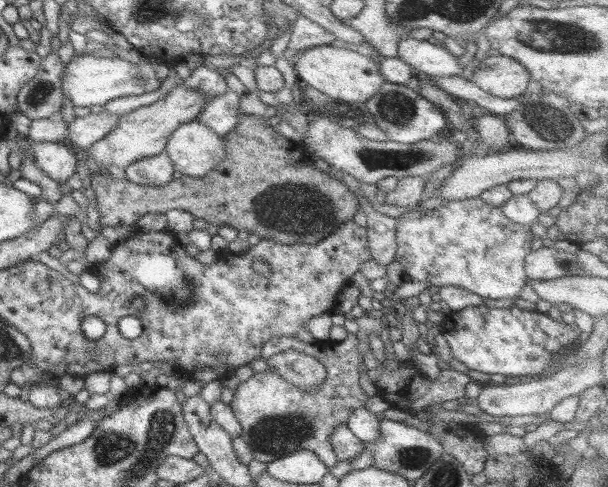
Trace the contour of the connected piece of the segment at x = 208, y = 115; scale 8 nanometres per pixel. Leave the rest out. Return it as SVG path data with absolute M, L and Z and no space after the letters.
M227 89L225 94L207 100L196 119L219 136L229 133L234 128L240 112L239 99L237 93Z

